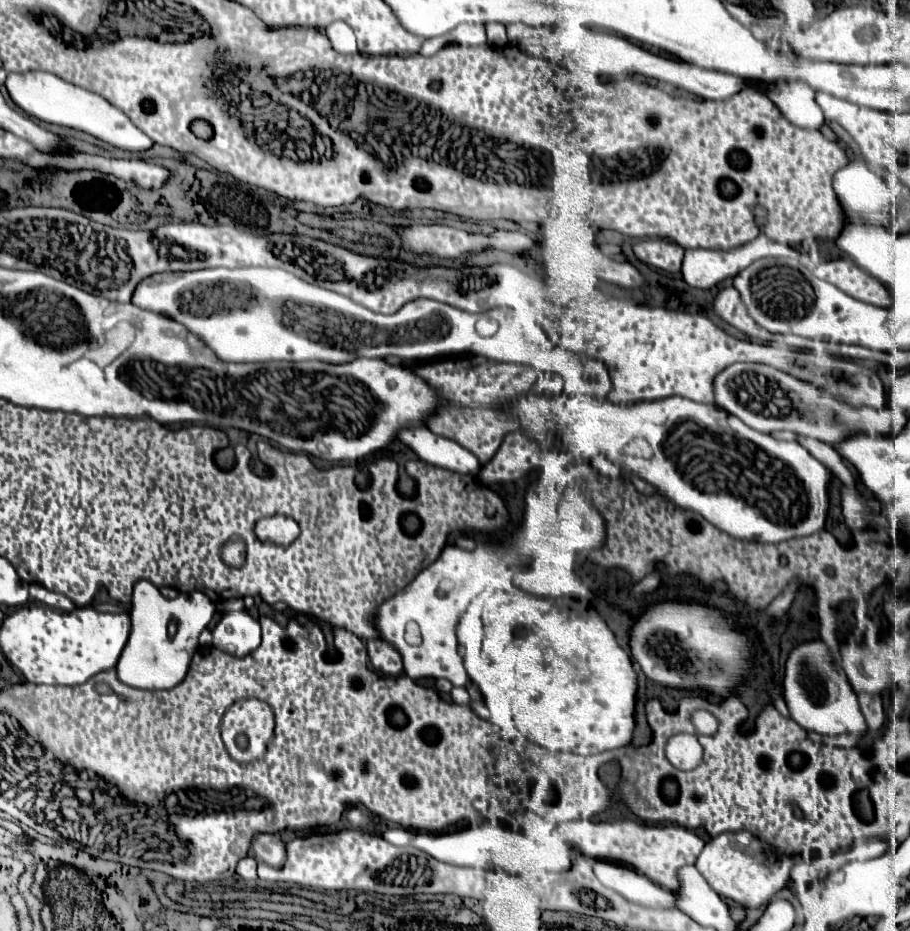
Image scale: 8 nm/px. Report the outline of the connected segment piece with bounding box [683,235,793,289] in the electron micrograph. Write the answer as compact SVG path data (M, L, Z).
M759 235L755 241L729 249L729 251L711 251L711 249L687 249L685 251L685 259L683 259L683 279L689 287L697 287L697 289L713 289L717 287L721 281L735 277L739 271L747 269L751 263L755 263L757 259L763 257L787 257L793 255L793 249L789 249L787 245L779 245L771 239L767 239L765 235Z

